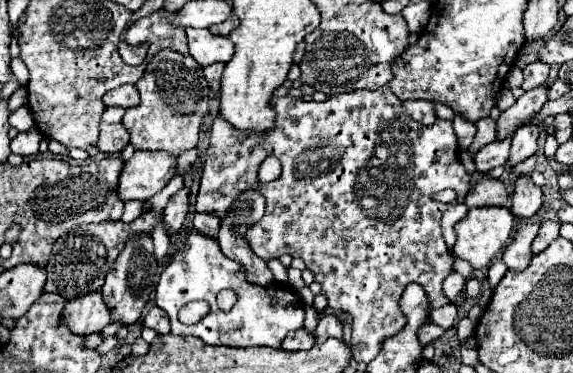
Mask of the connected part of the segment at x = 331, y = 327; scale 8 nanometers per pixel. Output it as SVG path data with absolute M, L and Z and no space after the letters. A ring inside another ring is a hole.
M326 314L326 316L320 318L314 336L316 336L316 344L326 342L328 338L338 338L338 340L342 340L342 326L340 326L340 322L336 320L336 316Z

